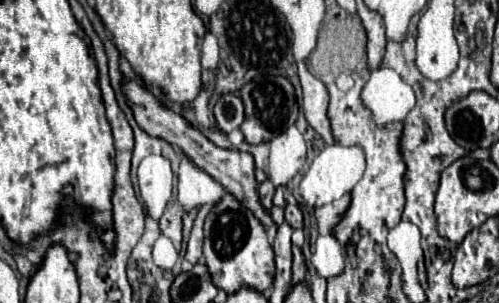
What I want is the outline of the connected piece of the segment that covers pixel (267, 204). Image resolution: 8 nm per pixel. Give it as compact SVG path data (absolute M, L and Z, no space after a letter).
M266 180L266 182L260 184L258 194L260 194L260 202L262 202L262 206L264 206L266 210L270 210L270 208L272 208L272 196L274 196L274 186L270 184L270 180Z

